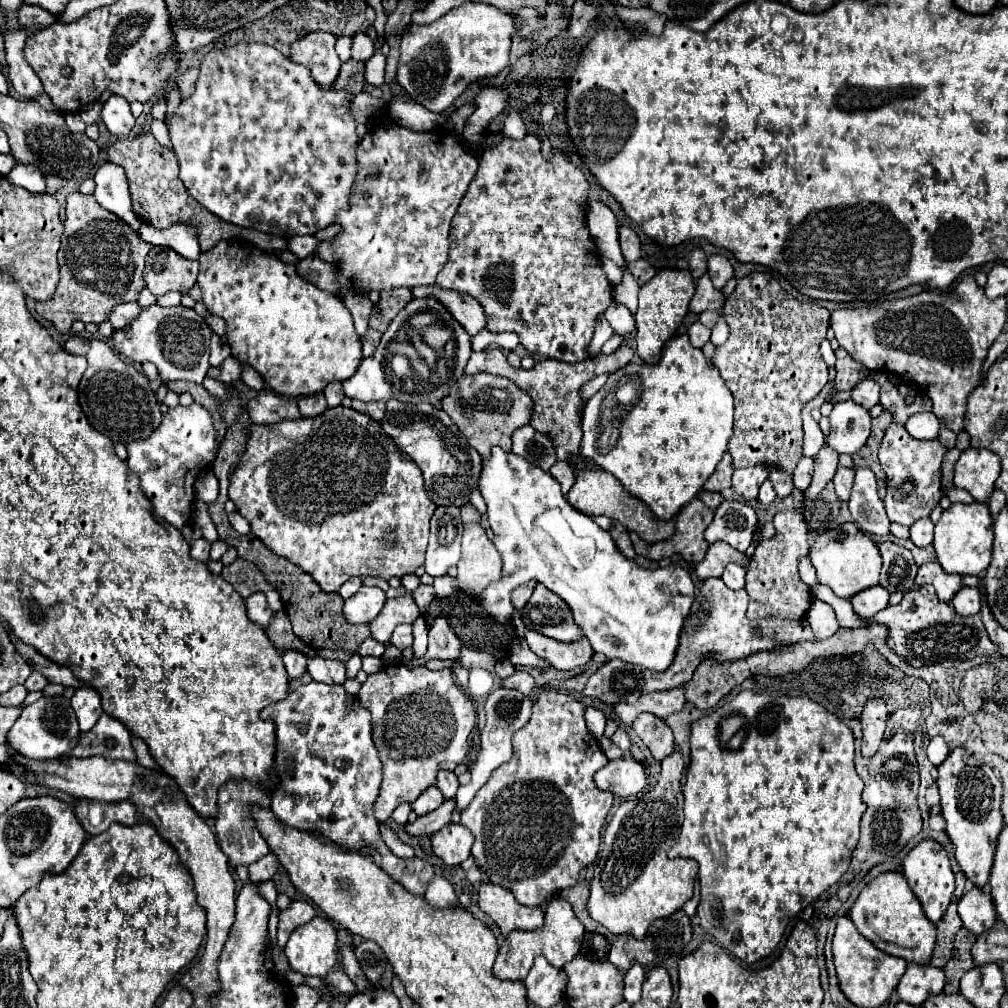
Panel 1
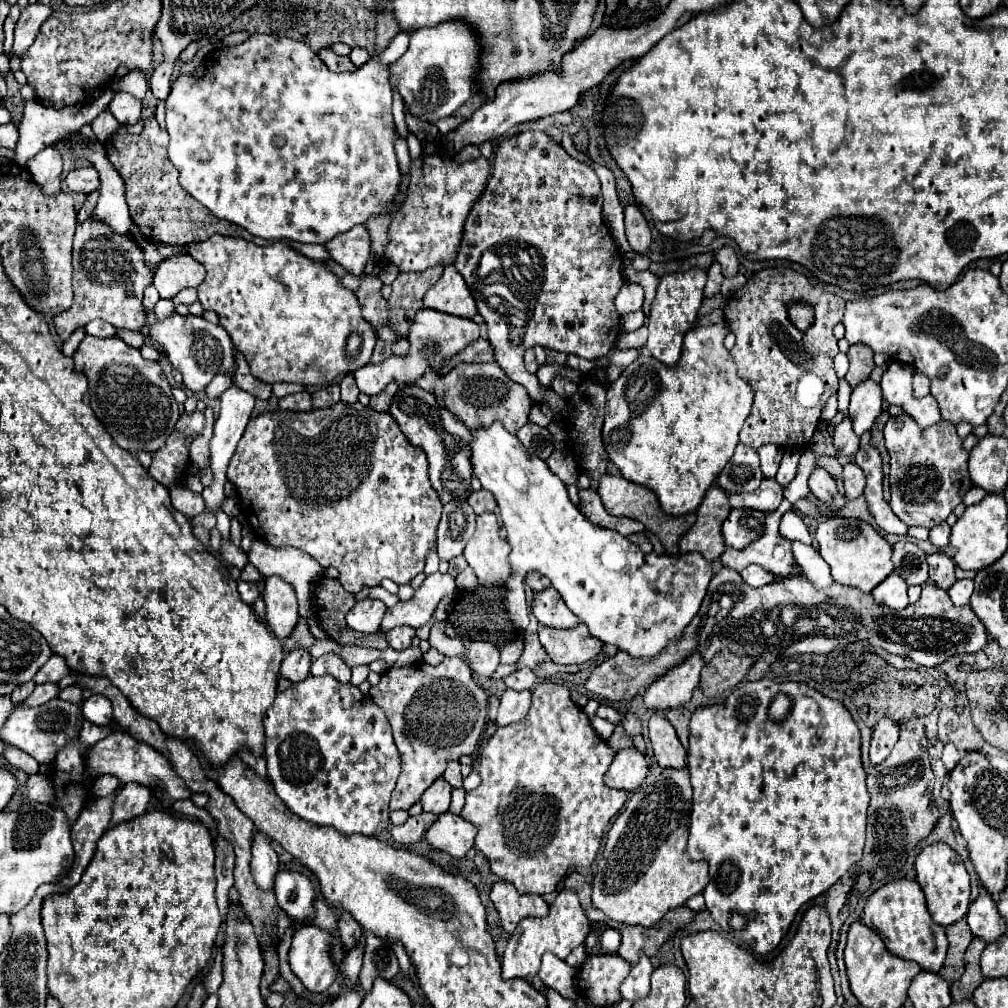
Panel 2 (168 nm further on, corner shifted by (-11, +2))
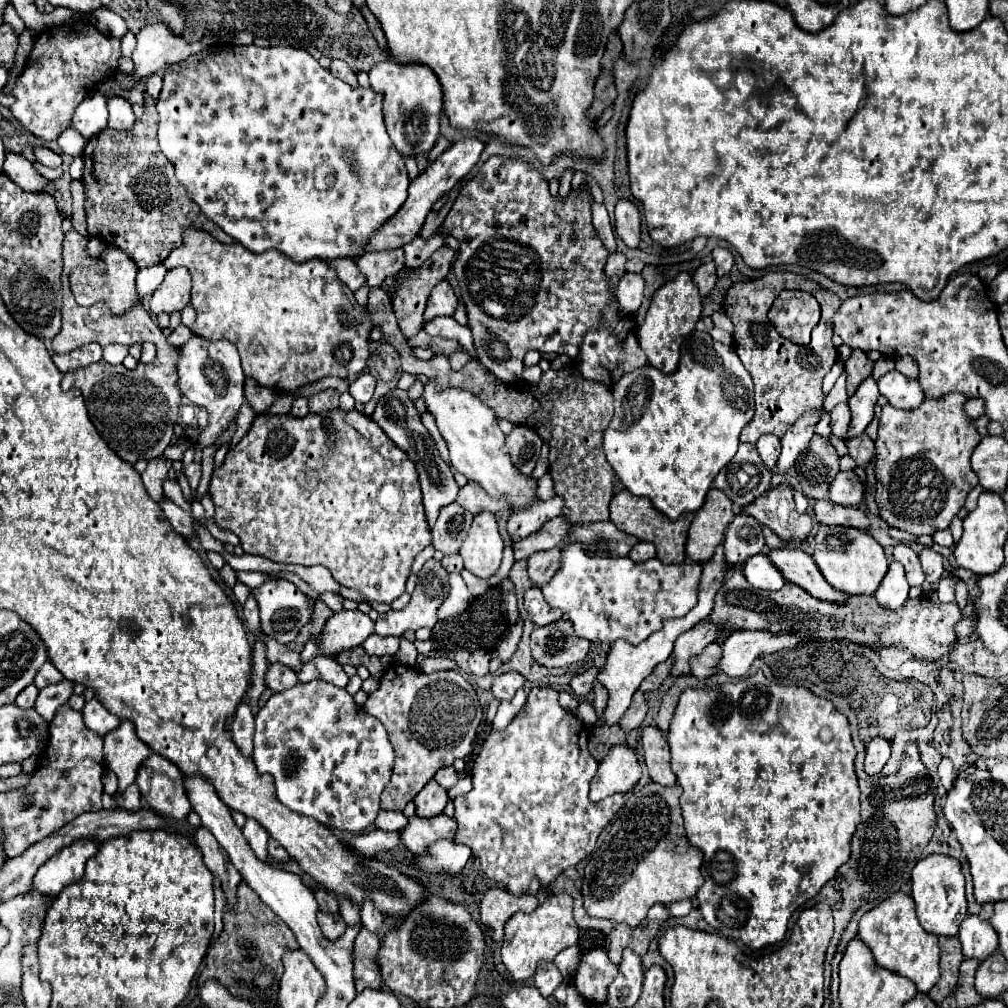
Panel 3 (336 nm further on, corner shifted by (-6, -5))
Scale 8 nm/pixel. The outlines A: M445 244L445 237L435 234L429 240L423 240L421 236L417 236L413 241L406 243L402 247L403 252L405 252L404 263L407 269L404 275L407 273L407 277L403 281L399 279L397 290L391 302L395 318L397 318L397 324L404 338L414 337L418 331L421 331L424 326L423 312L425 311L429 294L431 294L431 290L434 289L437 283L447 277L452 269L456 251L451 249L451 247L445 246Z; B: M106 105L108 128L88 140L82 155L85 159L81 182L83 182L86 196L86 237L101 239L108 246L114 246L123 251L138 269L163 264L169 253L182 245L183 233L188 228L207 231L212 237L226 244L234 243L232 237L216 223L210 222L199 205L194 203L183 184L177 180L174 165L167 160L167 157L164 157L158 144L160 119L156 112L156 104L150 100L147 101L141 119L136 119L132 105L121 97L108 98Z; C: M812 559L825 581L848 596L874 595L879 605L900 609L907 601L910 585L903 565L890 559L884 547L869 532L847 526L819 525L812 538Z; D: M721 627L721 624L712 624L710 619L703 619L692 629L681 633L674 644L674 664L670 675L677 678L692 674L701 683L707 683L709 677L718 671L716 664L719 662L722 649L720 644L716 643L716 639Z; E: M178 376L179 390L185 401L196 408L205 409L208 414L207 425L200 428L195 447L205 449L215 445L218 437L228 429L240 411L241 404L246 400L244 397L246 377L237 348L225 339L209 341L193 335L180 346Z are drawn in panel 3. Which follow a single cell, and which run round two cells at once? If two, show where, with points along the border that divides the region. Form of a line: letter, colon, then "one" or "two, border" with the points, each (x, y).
A: two, border (444, 246), (437, 248), (417, 267), (407, 269)
B: two, border (136, 119), (132, 126), (127, 129), (107, 128)
C: two, border (890, 559), (886, 572), (874, 594)
D: two, border (715, 642), (710, 642), (699, 653), (694, 654), (689, 659), (690, 673)
E: one

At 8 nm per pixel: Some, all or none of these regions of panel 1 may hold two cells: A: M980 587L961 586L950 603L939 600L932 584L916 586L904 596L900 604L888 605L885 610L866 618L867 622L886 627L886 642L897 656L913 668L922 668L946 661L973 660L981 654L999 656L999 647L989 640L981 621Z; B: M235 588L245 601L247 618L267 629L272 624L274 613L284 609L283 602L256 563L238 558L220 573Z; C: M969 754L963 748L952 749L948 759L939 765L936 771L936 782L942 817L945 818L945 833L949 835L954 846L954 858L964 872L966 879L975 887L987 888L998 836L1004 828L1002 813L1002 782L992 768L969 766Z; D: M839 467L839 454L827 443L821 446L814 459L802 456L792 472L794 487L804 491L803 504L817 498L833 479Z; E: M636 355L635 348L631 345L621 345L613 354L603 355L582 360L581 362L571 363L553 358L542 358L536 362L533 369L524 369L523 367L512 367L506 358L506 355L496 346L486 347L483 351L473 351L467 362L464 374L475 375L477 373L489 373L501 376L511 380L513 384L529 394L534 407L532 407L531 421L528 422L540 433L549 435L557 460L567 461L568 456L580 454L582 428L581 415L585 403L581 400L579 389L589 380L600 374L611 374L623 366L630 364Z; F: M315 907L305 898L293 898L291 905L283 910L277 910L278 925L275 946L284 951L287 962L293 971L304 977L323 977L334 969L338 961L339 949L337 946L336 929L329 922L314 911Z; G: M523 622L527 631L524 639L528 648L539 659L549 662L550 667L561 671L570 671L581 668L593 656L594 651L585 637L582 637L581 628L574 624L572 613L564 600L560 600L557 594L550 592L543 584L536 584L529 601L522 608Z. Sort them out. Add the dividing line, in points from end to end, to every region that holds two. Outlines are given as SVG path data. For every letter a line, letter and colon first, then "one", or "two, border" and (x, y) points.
A: two, border (950, 603), (949, 605), (960, 615), (979, 613)
B: two, border (244, 599), (255, 591), (260, 591), (264, 594), (273, 613)
C: one
D: two, border (814, 459), (811, 482), (804, 491)
E: one
F: two, border (317, 916), (297, 927), (288, 936), (283, 948), (284, 950)
G: two, border (527, 630), (529, 628), (536, 630), (541, 634), (561, 641), (582, 637)

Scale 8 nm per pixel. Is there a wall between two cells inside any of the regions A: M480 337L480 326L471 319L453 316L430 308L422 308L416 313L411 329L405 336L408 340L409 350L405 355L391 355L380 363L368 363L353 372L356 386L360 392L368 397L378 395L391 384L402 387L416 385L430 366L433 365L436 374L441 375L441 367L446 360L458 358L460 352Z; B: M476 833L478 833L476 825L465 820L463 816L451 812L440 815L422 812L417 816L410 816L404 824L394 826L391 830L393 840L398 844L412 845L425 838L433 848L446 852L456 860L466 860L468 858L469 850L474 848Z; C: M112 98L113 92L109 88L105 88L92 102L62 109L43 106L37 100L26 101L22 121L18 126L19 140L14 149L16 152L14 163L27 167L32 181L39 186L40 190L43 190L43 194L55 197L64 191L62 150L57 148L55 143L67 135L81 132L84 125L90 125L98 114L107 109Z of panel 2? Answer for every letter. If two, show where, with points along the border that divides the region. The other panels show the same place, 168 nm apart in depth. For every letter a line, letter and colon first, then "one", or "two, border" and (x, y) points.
A: one
B: two, border (437, 815), (432, 825), (424, 833), (425, 837)
C: two, border (54, 145), (45, 145), (27, 162), (27, 166)

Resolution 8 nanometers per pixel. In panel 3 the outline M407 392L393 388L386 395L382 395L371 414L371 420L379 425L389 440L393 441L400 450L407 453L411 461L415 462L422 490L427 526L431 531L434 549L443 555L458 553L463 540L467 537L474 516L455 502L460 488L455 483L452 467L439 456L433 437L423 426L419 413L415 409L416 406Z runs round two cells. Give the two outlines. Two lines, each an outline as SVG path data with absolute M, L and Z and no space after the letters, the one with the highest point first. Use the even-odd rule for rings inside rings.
M393 388L386 395L382 395L371 414L371 420L379 425L383 433L387 434L389 440L393 441L400 450L407 453L411 461L415 462L422 490L427 526L431 530L435 525L439 510L445 505L455 502L460 488L455 483L452 467L439 456L433 437L423 426L419 413L415 409L416 406L407 392L399 388Z
M454 502L442 507L433 529L430 530L434 549L443 555L460 552L473 518L473 514L468 513L459 503Z

